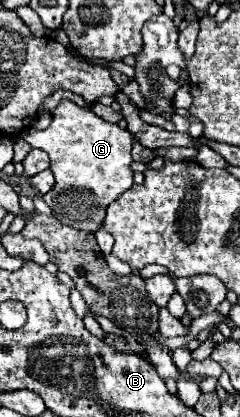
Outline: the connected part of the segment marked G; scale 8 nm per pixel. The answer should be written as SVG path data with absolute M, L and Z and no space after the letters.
M64 100L56 106L52 112L52 124L38 132L38 130L26 130L22 138L32 146L32 148L42 148L50 156L50 170L54 172L54 186L52 192L44 194L44 202L50 206L52 216L72 228L84 228L86 232L96 232L102 228L106 208L112 200L116 200L120 194L124 194L132 184L134 184L134 172L130 168L132 164L132 136L128 130L120 128L118 124L110 124L102 118L98 118L92 110L80 108L70 100Z

